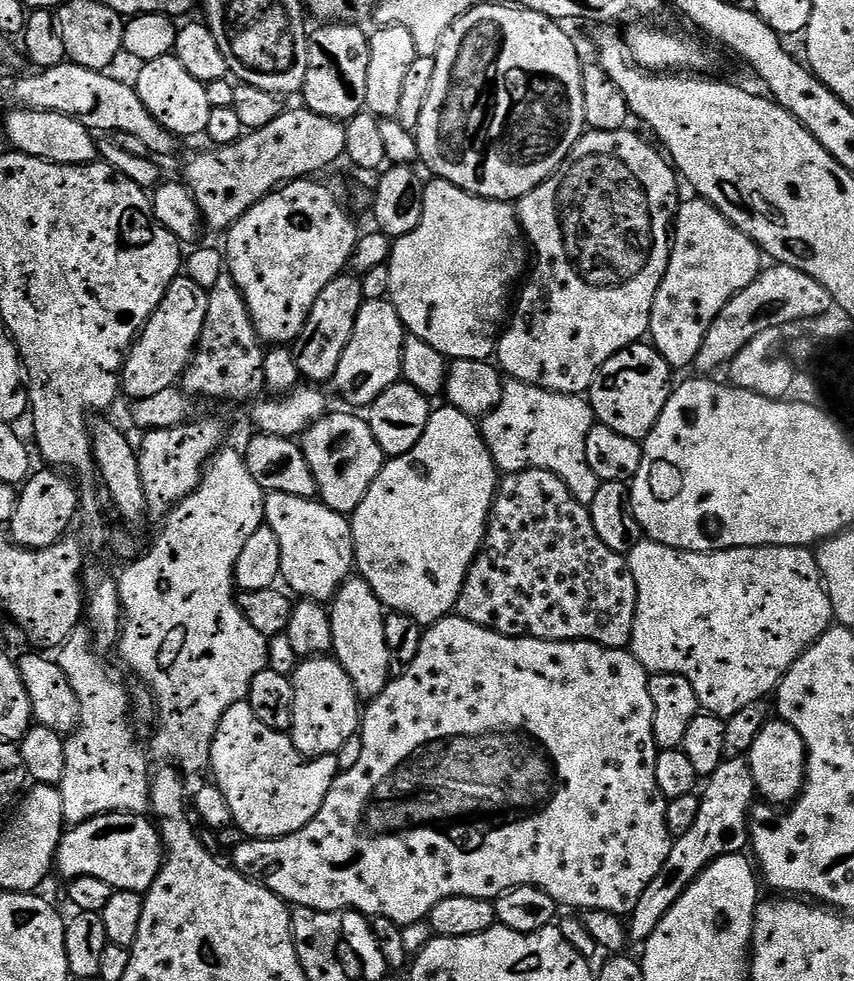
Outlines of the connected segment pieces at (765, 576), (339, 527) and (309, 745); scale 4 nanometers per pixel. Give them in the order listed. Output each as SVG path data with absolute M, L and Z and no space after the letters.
M642 538L632 547L626 559L631 574L634 575L635 588L638 590L636 621L630 645L632 655L650 674L665 672L686 678L690 686L694 686L694 694L698 694L701 709L714 716L727 718L738 714L742 706L759 704L765 698L771 697L793 662L818 638L822 638L822 634L834 624L832 603L828 597L828 591L824 589L824 581L820 578L820 567L812 548L774 546L773 548L731 548L725 552L690 552L682 551L681 548L671 548L656 540Z
M270 492L264 498L264 519L267 527L272 528L274 534L278 534L278 542L282 550L280 574L283 583L288 583L287 587L293 593L296 591L297 597L321 602L331 601L337 590L350 579L354 572L356 551L352 541L352 525L349 517L345 513L330 510L316 498L307 500L306 498L294 498L294 494Z
M304 658L290 679L294 686L294 718L290 735L296 749L306 757L331 756L360 731L362 701L350 682L350 674L334 658Z

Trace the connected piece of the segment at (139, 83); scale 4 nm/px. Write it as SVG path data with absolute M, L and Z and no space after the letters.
M175 55L154 58L139 65L140 73L134 79L138 98L150 110L150 114L177 138L201 136L206 133L206 122L210 122L210 98L206 98L206 86L194 74L186 71L186 66L176 60Z

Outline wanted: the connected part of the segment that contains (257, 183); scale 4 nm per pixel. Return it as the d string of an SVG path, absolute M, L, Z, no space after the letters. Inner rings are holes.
M303 106L289 107L281 116L274 118L274 122L251 129L241 136L237 144L222 144L209 149L209 152L200 152L185 162L183 179L198 202L198 210L204 215L205 225L209 229L227 230L234 222L238 222L238 218L242 218L242 214L246 214L246 210L253 208L260 200L265 200L285 182L315 177L320 174L316 172L330 167L336 159L341 159L346 150L346 130L339 120L314 114Z

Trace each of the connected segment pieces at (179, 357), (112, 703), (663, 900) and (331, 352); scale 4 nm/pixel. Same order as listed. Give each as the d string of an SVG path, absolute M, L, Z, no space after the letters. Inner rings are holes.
M179 275L164 292L162 302L154 314L140 329L140 335L132 343L132 349L124 357L122 392L133 401L151 398L162 390L173 387L183 377L196 352L196 343L206 322L208 294L186 275Z
M87 627L75 628L64 641L58 652L58 663L66 674L70 686L80 703L80 723L75 732L64 741L66 750L66 770L58 785L62 794L64 823L75 826L86 822L92 816L105 816L107 812L135 812L144 814L150 808L150 767L142 749L136 745L136 736L128 725L130 720L130 696L120 684L115 684L104 673L100 665L101 657L94 647L94 637Z
M725 759L724 763L718 766L718 770L714 770L714 774L707 777L705 784L708 785L705 786L704 792L702 788L700 809L694 827L687 834L673 839L670 854L662 870L658 870L658 878L654 878L654 882L650 882L646 890L642 890L638 906L634 906L634 910L627 917L628 939L633 945L636 943L636 946L643 946L647 942L650 934L658 930L658 922L662 922L670 906L674 906L674 902L682 898L682 894L705 868L718 858L743 853L749 847L748 817L758 793L747 759Z
M352 274L335 276L326 286L326 290L318 294L306 318L306 326L291 345L294 358L298 362L298 370L305 381L316 386L324 386L327 380L328 383L335 381L342 350L346 350L346 342L350 342L350 334L354 334L354 322L364 302L360 281Z

